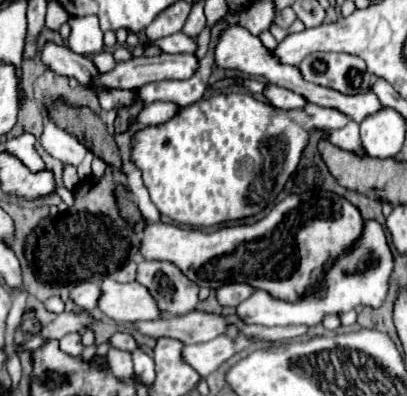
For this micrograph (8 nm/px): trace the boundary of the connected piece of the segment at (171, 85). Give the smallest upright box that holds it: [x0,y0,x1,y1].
[140,22,226,108]

